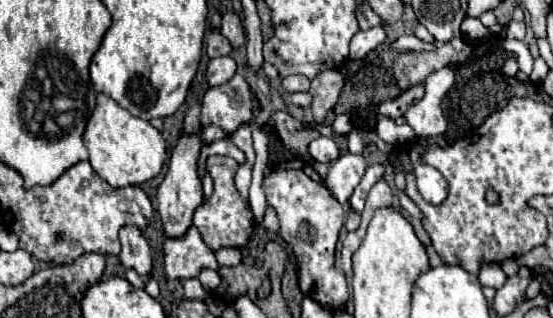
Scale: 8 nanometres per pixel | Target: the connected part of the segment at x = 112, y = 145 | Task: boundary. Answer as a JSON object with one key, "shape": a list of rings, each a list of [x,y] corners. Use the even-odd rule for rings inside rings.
{"shape":[[[98,94],[96,98],[96,108],[88,118],[82,140],[90,154],[92,168],[114,188],[142,184],[154,178],[162,170],[166,158],[166,142],[162,134],[148,120],[132,116],[104,94]]]}

